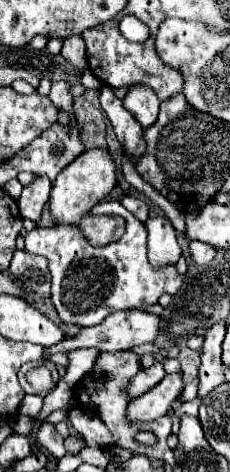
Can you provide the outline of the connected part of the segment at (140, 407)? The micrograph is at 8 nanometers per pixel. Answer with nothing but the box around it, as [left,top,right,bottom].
[126,374,182,422]

